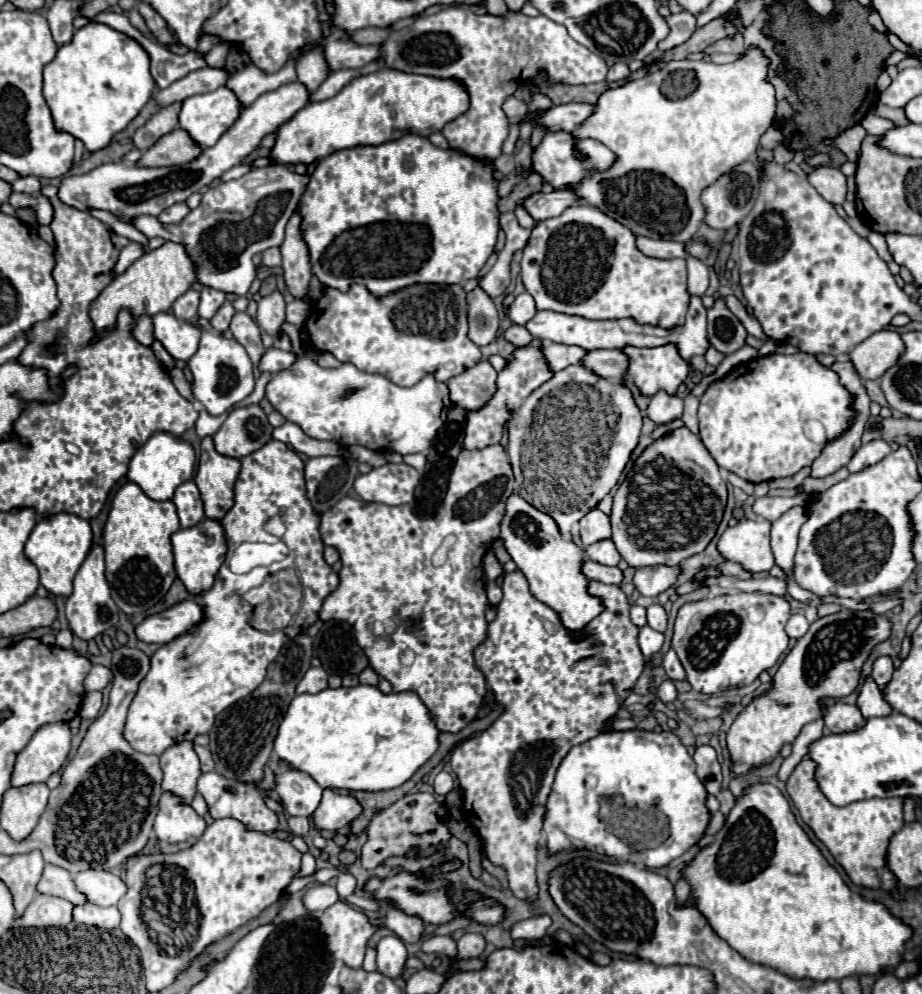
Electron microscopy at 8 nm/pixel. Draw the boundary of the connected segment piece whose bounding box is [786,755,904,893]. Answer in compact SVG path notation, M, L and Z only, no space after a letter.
M806 755L786 781L786 791L802 821L828 847L832 857L844 867L852 883L868 889L890 889L896 893L894 875L886 867L886 847L890 837L904 825L904 799L864 799L846 807L832 805L822 795L816 781L816 763Z

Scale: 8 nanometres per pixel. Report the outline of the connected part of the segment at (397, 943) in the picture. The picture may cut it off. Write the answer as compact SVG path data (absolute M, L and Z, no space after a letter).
M384 937L384 939L380 939L376 951L378 951L378 955L376 955L378 971L388 975L388 977L398 977L402 967L404 967L404 961L408 957L402 939Z

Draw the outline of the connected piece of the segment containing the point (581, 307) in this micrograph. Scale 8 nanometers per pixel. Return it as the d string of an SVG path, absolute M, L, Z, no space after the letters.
M574 205L562 215L540 221L524 247L522 255L522 283L534 297L538 311L558 311L580 315L584 319L634 319L636 323L650 323L654 327L680 327L686 317L690 293L686 289L686 261L684 259L652 259L642 255L636 247L636 235L610 219L598 207Z

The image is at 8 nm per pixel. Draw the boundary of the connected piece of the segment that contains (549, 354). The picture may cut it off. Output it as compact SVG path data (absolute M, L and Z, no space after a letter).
M544 341L544 347L542 347L542 355L552 373L578 363L584 353L586 351L582 347L574 347L574 345L570 347L570 345L560 345L560 343L550 343L550 341Z

